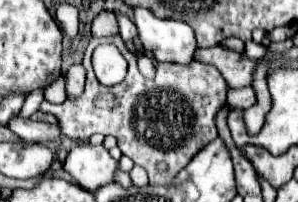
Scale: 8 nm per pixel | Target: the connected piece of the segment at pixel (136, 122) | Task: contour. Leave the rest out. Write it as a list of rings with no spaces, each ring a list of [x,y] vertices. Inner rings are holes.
[[[120,35],[100,39],[92,37],[84,53],[84,67],[88,75],[82,95],[68,97],[60,105],[42,101],[40,111],[52,113],[60,121],[66,137],[78,141],[90,139],[94,133],[116,137],[122,155],[130,157],[136,165],[148,171],[150,185],[170,185],[178,171],[182,171],[190,163],[190,159],[218,135],[214,117],[226,101],[228,85],[214,65],[206,65],[200,61],[188,67],[158,63],[156,77],[152,81],[144,79],[138,71],[138,53],[140,51],[130,51]],[[102,43],[114,43],[128,61],[126,79],[112,87],[106,87],[96,79],[90,63],[94,49]],[[160,161],[168,163],[164,179],[160,179],[160,173],[156,169],[156,163]]]

